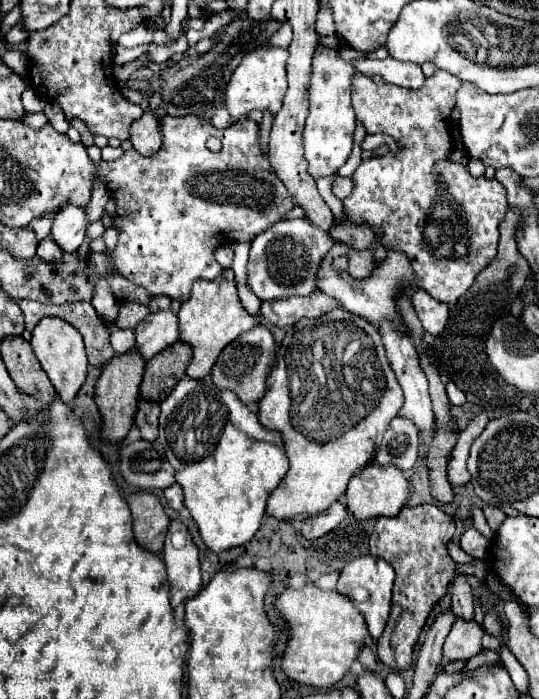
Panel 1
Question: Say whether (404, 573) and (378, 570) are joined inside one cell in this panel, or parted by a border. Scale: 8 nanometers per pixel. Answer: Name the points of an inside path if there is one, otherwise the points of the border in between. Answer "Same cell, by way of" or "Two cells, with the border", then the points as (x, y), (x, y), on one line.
Two cells, with the border (370, 553), (374, 557), (383, 558), (384, 561), (387, 561), (395, 569), (390, 616), (383, 633), (376, 642)

